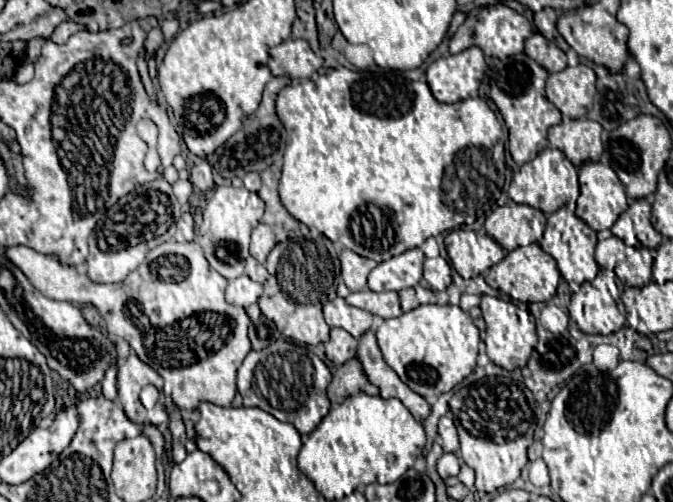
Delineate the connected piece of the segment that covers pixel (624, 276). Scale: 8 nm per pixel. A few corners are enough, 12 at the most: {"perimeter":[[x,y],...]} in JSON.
{"perimeter":[[628,248],[614,268],[626,286],[652,280],[648,248]]}

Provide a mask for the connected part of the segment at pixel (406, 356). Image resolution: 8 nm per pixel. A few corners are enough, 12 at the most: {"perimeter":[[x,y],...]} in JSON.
{"perimeter":[[460,306],[382,320],[386,364],[420,396],[476,368],[480,334]]}

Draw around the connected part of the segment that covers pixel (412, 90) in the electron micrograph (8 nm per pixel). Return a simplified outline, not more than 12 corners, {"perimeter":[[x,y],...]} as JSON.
{"perimeter":[[338,66],[276,98],[284,208],[376,262],[482,228],[484,100]]}

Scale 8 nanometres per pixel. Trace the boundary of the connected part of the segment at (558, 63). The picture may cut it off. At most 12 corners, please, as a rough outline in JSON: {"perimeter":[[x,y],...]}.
{"perimeter":[[540,32],[524,52],[548,72],[566,68],[566,54]]}

